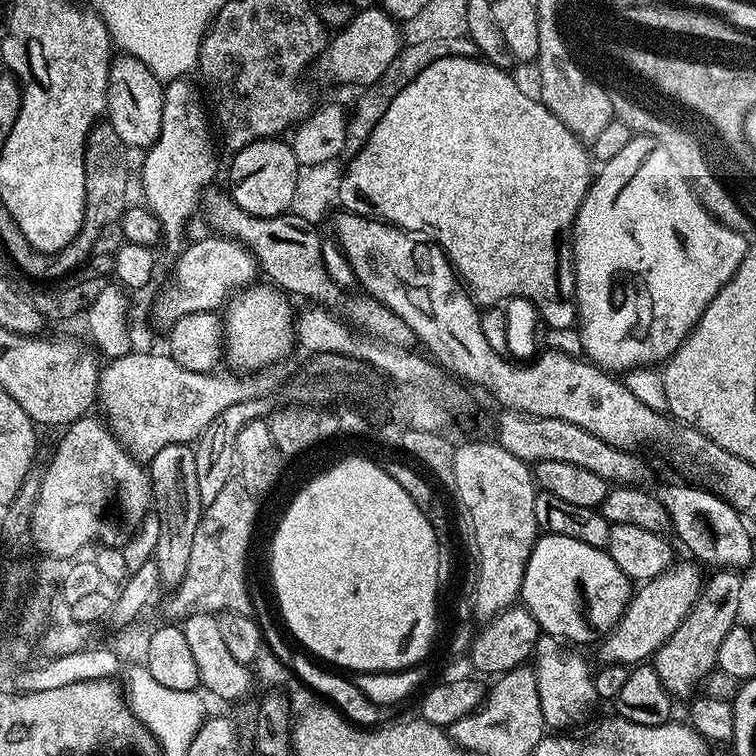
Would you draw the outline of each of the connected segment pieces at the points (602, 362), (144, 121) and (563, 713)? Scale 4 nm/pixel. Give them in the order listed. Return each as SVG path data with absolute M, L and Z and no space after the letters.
M633 135L632 140L626 142L626 147L614 154L614 158L603 161L601 168L604 169L601 172L599 169L595 173L592 185L588 187L586 198L576 215L576 221L572 224L572 265L576 271L576 319L583 355L597 368L603 368L612 374L627 374L638 368L663 365L664 361L676 353L680 343L692 333L692 327L702 318L706 306L715 298L718 290L722 290L722 286L730 282L730 278L738 270L742 258L748 253L749 241L744 234L723 225L703 208L702 202L692 192L687 181L673 174L676 168L670 160L670 154L657 137Z
M120 54L113 59L108 79L106 120L114 126L124 145L147 150L155 142L162 126L163 101L164 84L148 66L133 56Z
M541 635L534 653L534 671L538 682L539 705L545 725L552 730L572 730L580 725L592 712L598 702L593 684L593 671L578 654L566 649L557 637Z

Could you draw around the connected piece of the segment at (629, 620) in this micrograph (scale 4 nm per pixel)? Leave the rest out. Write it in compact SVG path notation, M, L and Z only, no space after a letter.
M673 563L658 578L645 580L633 591L622 618L614 625L612 631L599 641L600 656L605 665L616 666L616 663L635 666L651 661L660 647L690 614L699 598L705 577L700 576L701 565Z

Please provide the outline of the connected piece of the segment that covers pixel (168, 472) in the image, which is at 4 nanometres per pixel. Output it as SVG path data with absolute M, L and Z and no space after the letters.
M192 444L165 446L158 451L158 454L154 454L146 471L152 482L154 508L160 521L158 546L154 559L160 571L161 581L165 585L175 586L186 578L194 534L197 533L202 513L196 449Z

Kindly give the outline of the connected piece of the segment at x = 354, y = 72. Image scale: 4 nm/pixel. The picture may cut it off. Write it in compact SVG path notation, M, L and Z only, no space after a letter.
M375 6L364 8L353 15L352 20L345 28L339 29L335 33L336 36L327 41L324 45L324 52L320 55L318 61L318 69L328 80L333 80L336 84L360 84L359 86L367 86L378 82L378 78L382 78L382 70L386 70L386 66L390 66L390 62L394 62L394 58L400 53L402 47L402 28L397 21L393 20L387 12Z

